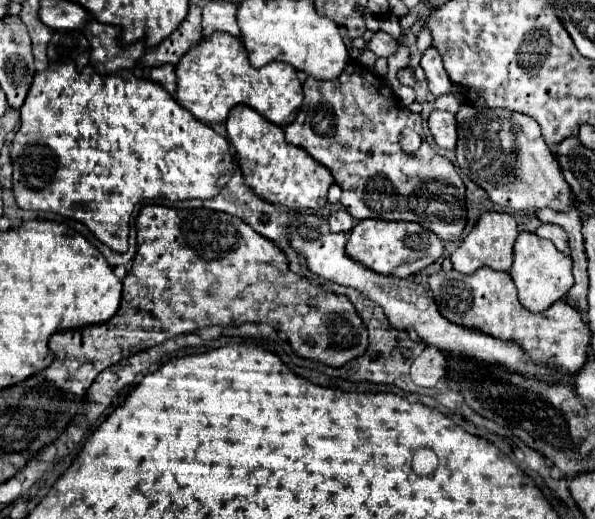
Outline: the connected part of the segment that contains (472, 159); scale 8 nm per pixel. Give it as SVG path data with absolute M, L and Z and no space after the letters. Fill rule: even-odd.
M461 104L457 112L457 164L463 174L481 186L489 198L513 210L567 210L573 202L571 188L563 180L559 162L551 154L541 136L539 124L519 112L511 110L479 110L477 106ZM507 116L505 122L495 122Z

